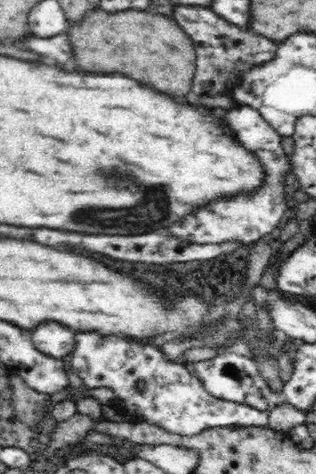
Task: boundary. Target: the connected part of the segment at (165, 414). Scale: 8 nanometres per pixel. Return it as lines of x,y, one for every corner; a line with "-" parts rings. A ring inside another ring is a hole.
77,334
77,348
69,358
68,367
85,386
112,388
119,397
119,409
129,410
138,420
158,424
173,433
191,436
211,427
231,424
265,427
267,424
269,412
215,398
205,391
190,368
165,362
161,352
149,344
137,344
117,336
101,338
97,334

